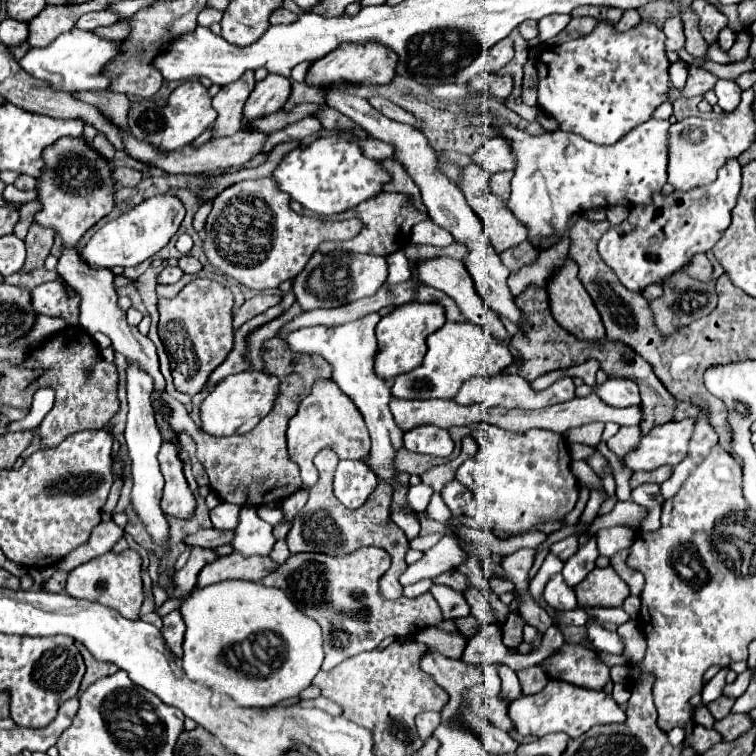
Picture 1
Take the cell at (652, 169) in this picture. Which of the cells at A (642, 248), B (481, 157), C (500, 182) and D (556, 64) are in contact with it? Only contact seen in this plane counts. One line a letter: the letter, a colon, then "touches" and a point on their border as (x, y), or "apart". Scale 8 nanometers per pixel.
A: touches (646, 205)
B: touches (512, 150)
C: touches (510, 188)
D: touches (601, 143)

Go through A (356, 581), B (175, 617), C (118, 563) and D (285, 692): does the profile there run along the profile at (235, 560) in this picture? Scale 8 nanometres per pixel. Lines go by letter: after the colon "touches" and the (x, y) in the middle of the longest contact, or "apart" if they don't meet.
A: touches (268, 574)
B: apart
C: apart
D: touches (229, 579)

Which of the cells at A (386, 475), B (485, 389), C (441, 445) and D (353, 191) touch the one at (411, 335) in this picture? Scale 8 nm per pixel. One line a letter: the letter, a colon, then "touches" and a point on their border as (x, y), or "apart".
A: touches (376, 354)
B: apart
C: apart
D: apart

